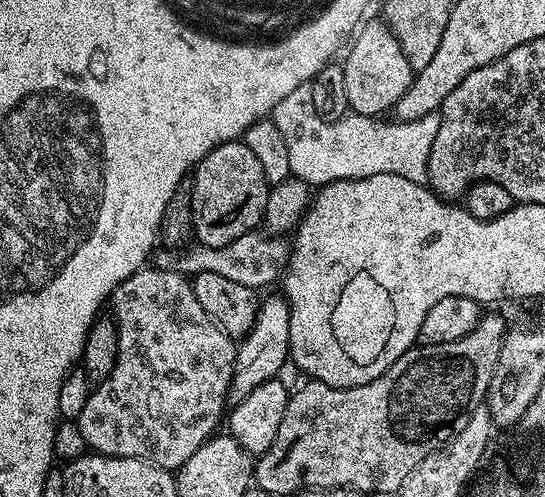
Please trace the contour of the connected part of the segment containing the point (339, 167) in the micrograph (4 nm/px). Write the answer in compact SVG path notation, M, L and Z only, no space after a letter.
M311 84L290 91L290 95L286 95L286 99L282 99L282 103L278 103L278 107L272 110L270 120L276 124L278 131L282 131L282 139L288 152L289 174L302 179L310 187L329 185L331 181L342 179L358 179L361 175L369 173L400 173L411 181L427 182L426 166L430 159L430 147L434 135L438 135L440 126L439 116L436 115L407 123L389 119L383 125L376 125L380 124L377 118L359 115L346 115L337 121L323 121L314 111Z

